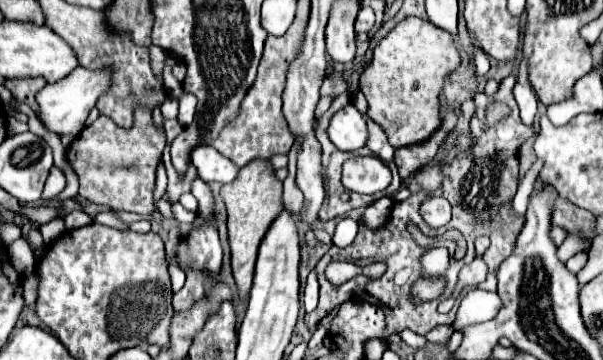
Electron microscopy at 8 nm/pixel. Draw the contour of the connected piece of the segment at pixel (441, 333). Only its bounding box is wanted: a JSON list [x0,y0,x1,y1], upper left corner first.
[426,325,454,343]

